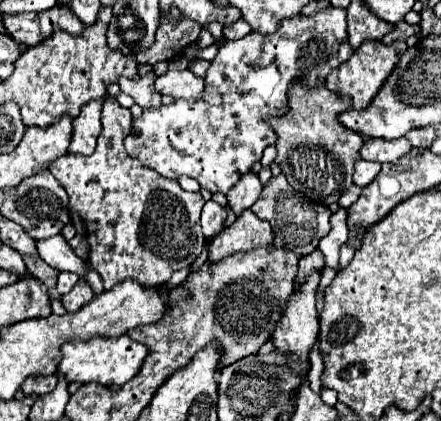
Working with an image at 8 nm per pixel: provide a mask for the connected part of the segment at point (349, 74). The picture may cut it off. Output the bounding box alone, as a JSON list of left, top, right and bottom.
[326,41,408,109]

